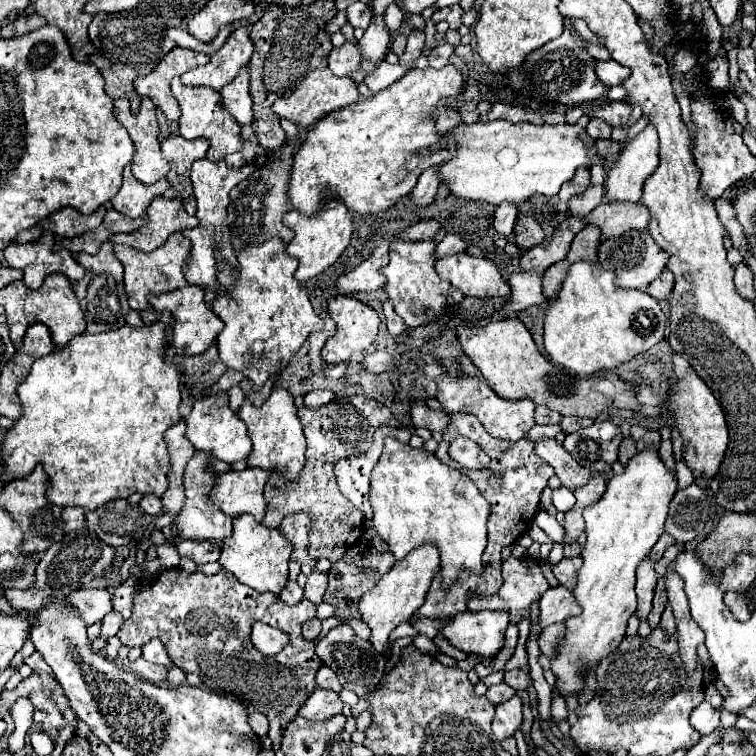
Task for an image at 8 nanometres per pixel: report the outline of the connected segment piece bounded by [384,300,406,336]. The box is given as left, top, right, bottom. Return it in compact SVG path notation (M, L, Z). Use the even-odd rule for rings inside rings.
M384 302L384 314L386 314L386 324L388 324L388 332L392 334L392 336L400 336L404 330L406 330L406 326L404 326L404 322L402 322L402 318L394 312L394 308L392 308L392 302Z

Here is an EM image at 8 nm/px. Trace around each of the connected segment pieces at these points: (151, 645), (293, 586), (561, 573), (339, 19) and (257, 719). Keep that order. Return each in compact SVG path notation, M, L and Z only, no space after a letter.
M154 638L152 642L148 642L144 648L142 648L142 658L152 662L152 664L162 664L162 666L170 666L170 658L164 650L164 644L160 642L160 638Z
M288 580L286 586L284 586L284 590L280 592L280 598L282 598L286 604L298 604L298 602L302 600L302 588L300 588L296 582Z
M576 556L576 558L562 558L562 562L552 568L552 572L558 578L560 586L574 588L576 586L576 574L578 574L580 566L582 566L582 558L580 556Z
M336 12L336 16L326 24L326 30L330 32L330 34L334 34L334 32L340 32L342 30L342 26L348 22L348 18L346 18L346 12Z
M252 712L252 714L248 716L248 720L250 720L252 730L254 730L258 736L264 736L264 734L268 732L268 720L266 720L264 714L260 714L260 712Z

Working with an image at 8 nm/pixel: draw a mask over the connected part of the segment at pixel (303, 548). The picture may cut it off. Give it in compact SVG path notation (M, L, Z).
M288 514L288 518L284 518L284 522L280 524L280 530L294 546L290 558L302 566L314 567L315 561L308 558L308 530L312 530L310 514Z

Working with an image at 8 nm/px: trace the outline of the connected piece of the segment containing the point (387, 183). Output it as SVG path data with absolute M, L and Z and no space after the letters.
M448 64L440 70L436 68L414 68L404 78L396 80L390 88L374 94L372 98L360 100L348 108L336 110L326 114L324 120L318 120L316 126L310 128L308 138L304 146L300 148L300 154L294 156L294 166L292 166L292 180L290 180L290 190L288 196L294 204L296 210L304 214L314 214L318 206L322 204L322 194L338 194L338 198L348 206L350 212L360 212L360 214L374 214L380 210L390 208L398 198L406 196L412 192L416 186L418 176L434 166L440 166L448 162L450 158L456 156L456 142L448 140L440 150L428 152L428 154L418 154L420 148L424 146L434 146L444 140L444 134L436 130L436 110L444 108L446 98L456 98L462 88L464 88L464 78L462 72Z

